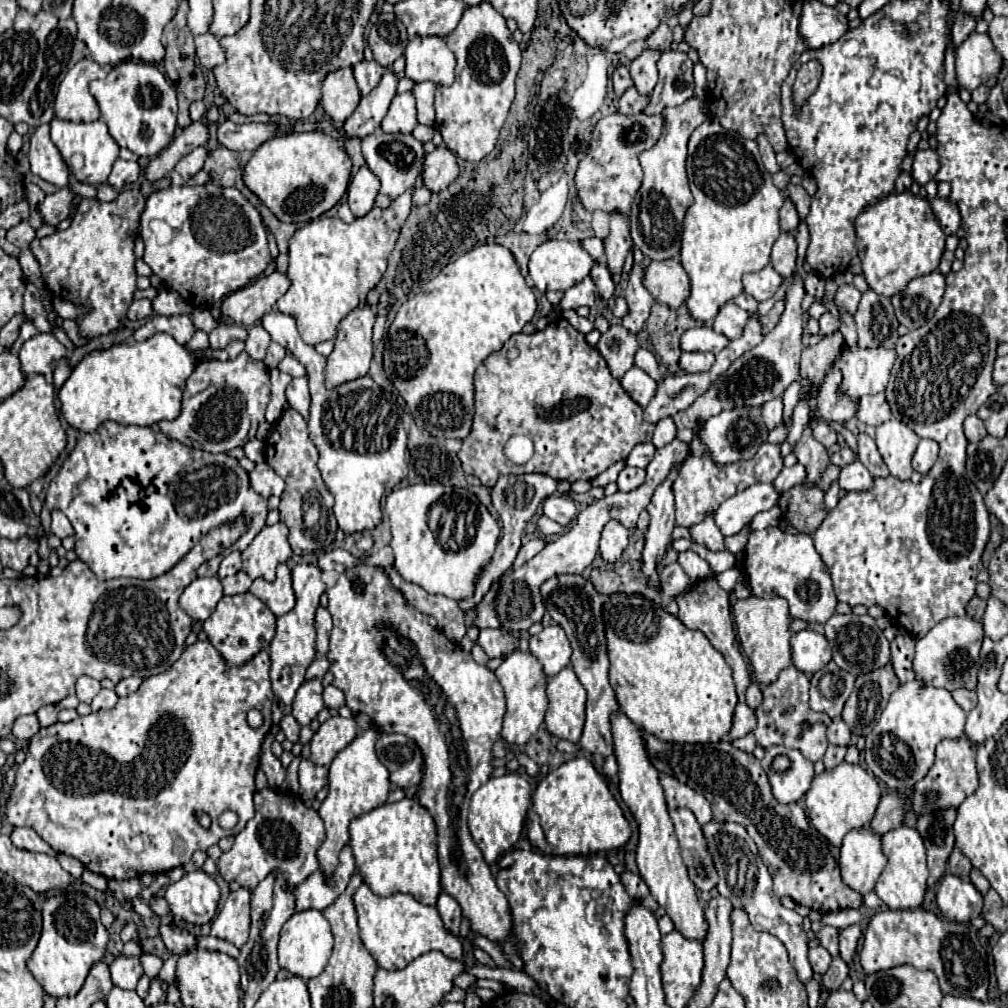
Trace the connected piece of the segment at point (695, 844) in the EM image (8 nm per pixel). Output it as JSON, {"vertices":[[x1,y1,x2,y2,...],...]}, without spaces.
{"vertices":[[686,808,672,810,670,818,674,822,680,852,692,884,698,892,710,892,718,884,718,872,714,868,714,858,708,850,702,824,698,824,696,816]]}

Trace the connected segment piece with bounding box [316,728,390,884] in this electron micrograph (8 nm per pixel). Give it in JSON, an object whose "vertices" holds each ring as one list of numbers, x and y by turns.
{"vertices":[[366,730,360,732,330,764,330,774,328,774,328,796,324,798,318,814,322,816,326,824,326,840,320,844,316,858,320,862,320,872,324,874,326,882,332,884,332,874,338,864,338,852,342,844,350,840,348,836,348,826,356,816,362,816,380,804,386,802,388,792,390,792,390,776,382,762,374,756,374,740,378,740,378,732]]}

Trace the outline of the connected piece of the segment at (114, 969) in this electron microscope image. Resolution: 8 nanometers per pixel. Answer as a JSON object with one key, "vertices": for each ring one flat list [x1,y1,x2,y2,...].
{"vertices":[[118,956,110,964,110,972,112,972,114,986,118,986,122,990,134,990,136,984,138,984,138,978,144,974,144,970,138,962,138,956,134,956,134,958]]}

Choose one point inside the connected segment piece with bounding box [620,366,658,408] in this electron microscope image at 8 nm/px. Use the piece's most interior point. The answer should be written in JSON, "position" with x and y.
{"position":[641,388]}

